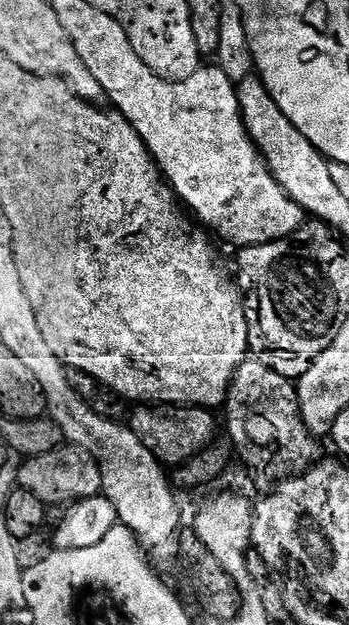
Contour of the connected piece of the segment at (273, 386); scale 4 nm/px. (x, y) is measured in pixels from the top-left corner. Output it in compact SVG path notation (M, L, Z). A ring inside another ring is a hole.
M247 359L236 371L226 395L226 425L230 428L233 448L254 473L277 483L297 475L319 460L319 438L304 423L298 406L298 391L291 378L264 367L264 363Z

